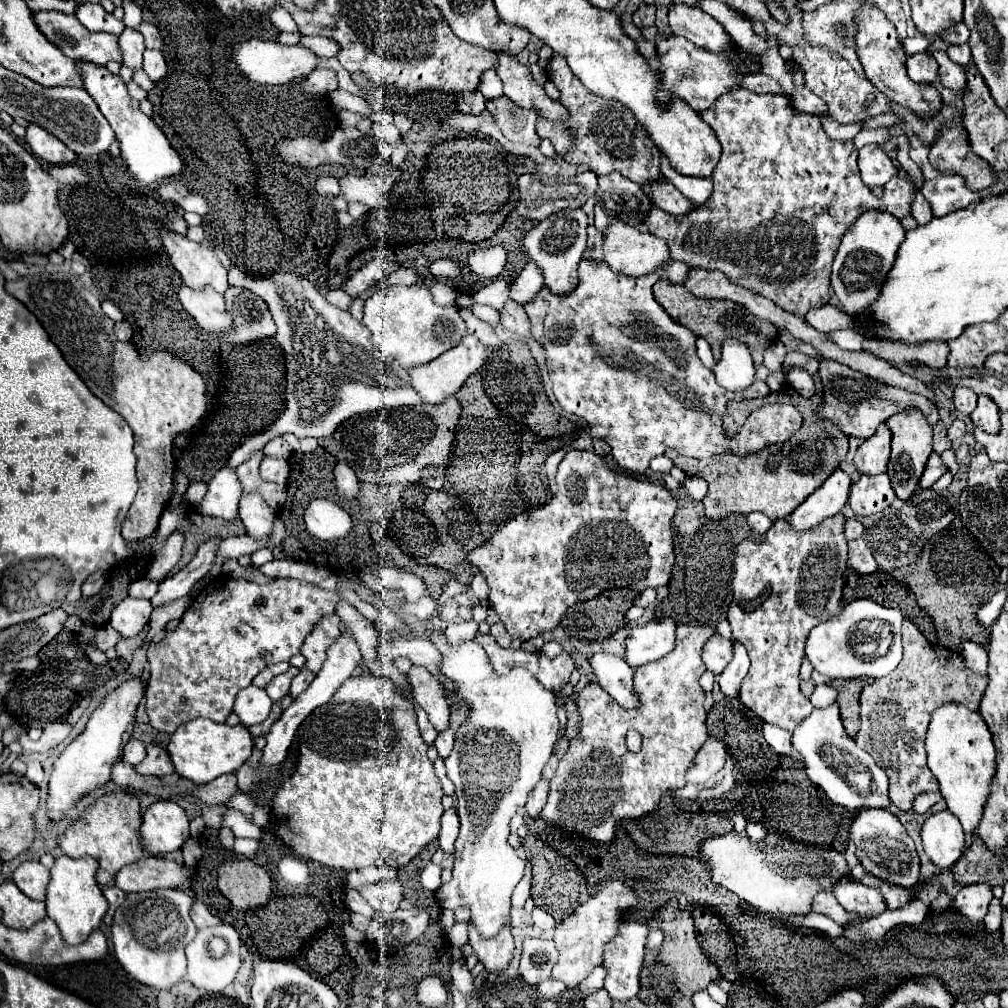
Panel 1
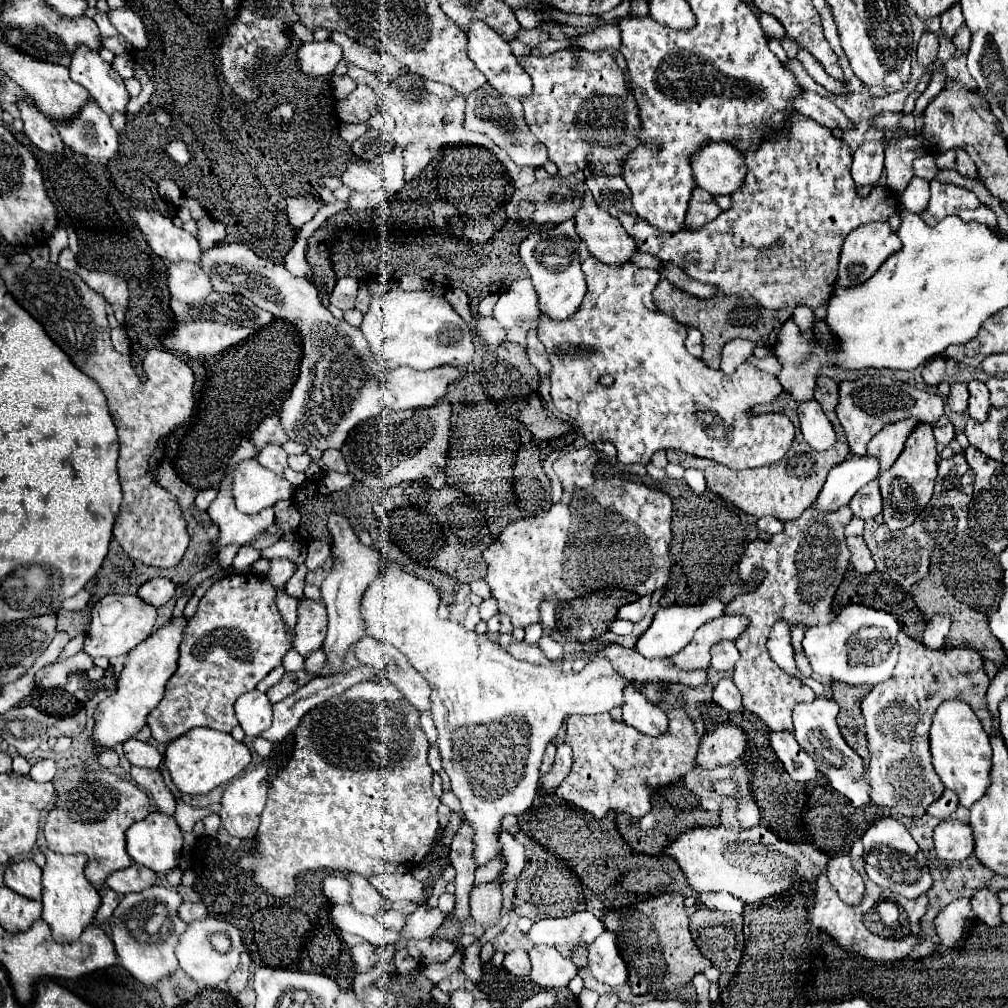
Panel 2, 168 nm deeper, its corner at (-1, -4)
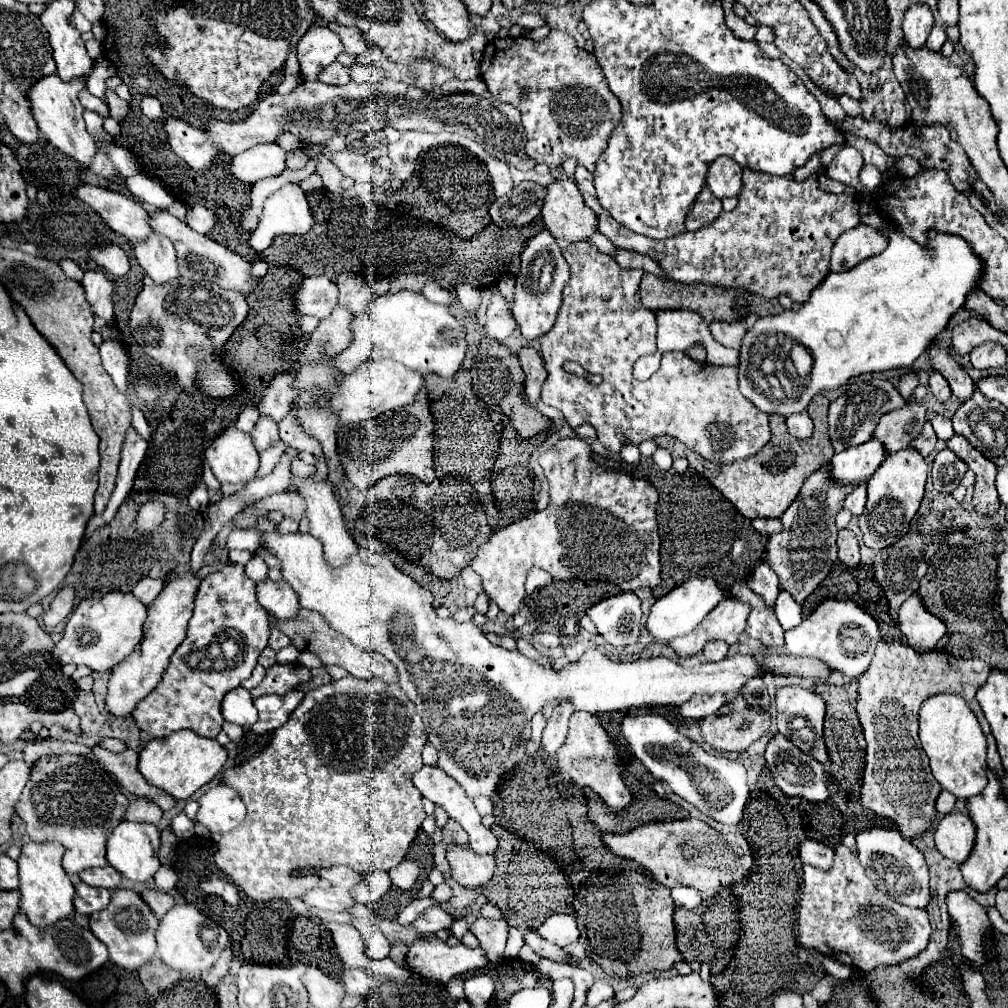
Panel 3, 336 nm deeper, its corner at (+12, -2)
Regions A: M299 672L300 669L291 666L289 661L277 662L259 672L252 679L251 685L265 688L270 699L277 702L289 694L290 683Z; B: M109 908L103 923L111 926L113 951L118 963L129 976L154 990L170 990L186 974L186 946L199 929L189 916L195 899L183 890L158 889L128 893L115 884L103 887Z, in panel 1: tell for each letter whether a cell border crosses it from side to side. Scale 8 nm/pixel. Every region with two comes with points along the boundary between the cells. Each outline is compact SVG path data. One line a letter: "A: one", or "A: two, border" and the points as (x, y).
A: two, border (291, 666), (286, 671), (276, 675), (265, 686), (266, 688)
B: two, border (127, 895), (115, 910), (111, 925)

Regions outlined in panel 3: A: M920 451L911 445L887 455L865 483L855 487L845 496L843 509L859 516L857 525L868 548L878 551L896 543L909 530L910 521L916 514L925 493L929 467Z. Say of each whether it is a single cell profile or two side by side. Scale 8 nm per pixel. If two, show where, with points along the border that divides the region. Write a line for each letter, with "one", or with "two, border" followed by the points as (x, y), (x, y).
A: two, border (865, 483), (866, 500), (859, 516)

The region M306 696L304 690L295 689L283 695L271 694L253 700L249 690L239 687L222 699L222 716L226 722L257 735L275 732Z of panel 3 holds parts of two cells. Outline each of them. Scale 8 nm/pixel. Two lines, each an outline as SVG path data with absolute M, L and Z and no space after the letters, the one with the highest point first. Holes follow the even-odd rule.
M243 687L235 688L222 699L222 716L226 722L248 730L258 721L258 710L254 707L252 695Z
M295 689L283 695L271 694L256 698L253 702L258 710L258 721L248 730L257 735L275 732L287 722L292 711L306 696L304 690Z

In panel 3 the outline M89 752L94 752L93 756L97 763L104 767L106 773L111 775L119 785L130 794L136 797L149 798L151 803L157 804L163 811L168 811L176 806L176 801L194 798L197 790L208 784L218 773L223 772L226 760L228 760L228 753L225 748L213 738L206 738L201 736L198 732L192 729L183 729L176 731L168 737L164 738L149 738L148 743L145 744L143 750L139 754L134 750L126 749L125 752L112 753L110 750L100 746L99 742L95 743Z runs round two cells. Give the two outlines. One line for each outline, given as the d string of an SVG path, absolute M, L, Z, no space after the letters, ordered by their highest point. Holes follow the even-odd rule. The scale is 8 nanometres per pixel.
M192 729L176 731L168 737L149 738L139 753L138 771L150 784L161 788L176 801L194 798L197 790L223 772L228 760L225 748L213 738L201 736Z
M98 742L89 749L89 752L94 752L94 754L96 754L96 756L93 756L94 760L101 764L106 773L111 775L113 779L120 783L119 785L124 790L127 790L127 792L130 792L130 794L134 794L136 797L149 798L151 803L157 804L163 811L168 811L176 806L176 800L173 796L170 796L170 794L167 794L164 790L161 790L161 788L157 788L157 786L150 784L144 779L144 776L140 774L138 771L139 754L134 750L126 749L125 752L112 753L110 750L106 750L106 748L100 746Z

